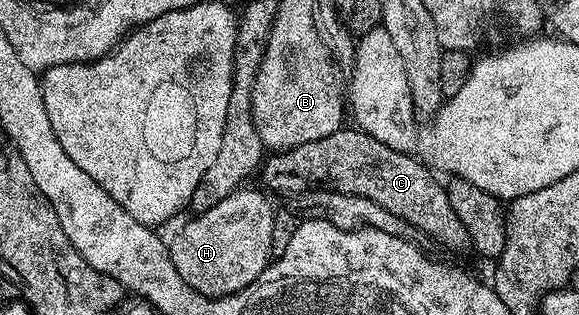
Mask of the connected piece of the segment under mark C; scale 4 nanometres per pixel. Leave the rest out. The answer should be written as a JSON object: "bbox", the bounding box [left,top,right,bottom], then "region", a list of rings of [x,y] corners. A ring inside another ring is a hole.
{"bbox":[260,126,470,252],"region":[[[343,126],[328,134],[328,138],[316,138],[316,142],[304,142],[304,146],[267,155],[260,175],[271,193],[305,194],[313,188],[327,188],[340,194],[368,198],[368,202],[376,202],[376,206],[388,210],[388,214],[396,214],[396,218],[403,220],[413,231],[415,228],[431,236],[436,243],[454,252],[467,251],[470,248],[468,230],[464,230],[460,218],[456,218],[443,181],[438,181],[439,177],[427,168],[414,154],[392,150],[392,146],[384,146],[384,142],[357,127]]]}

